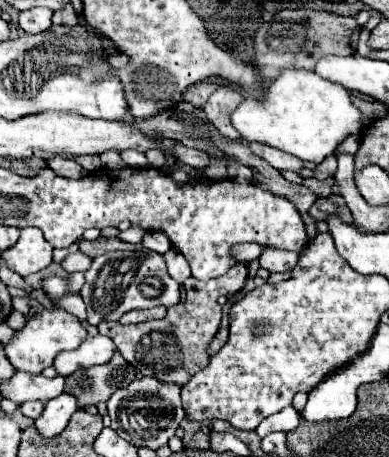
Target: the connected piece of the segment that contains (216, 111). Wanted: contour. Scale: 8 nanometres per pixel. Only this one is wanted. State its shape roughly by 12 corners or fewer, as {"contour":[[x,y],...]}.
{"contour":[[222,86],[208,98],[208,122],[230,140],[246,140],[230,122],[242,92]]}

